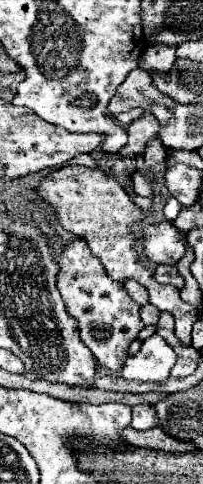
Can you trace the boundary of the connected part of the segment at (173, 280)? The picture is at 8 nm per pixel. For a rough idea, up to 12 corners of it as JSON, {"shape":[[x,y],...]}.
{"shape":[[165,266],[165,284],[173,284],[179,290],[185,280],[179,276],[175,266]]}

